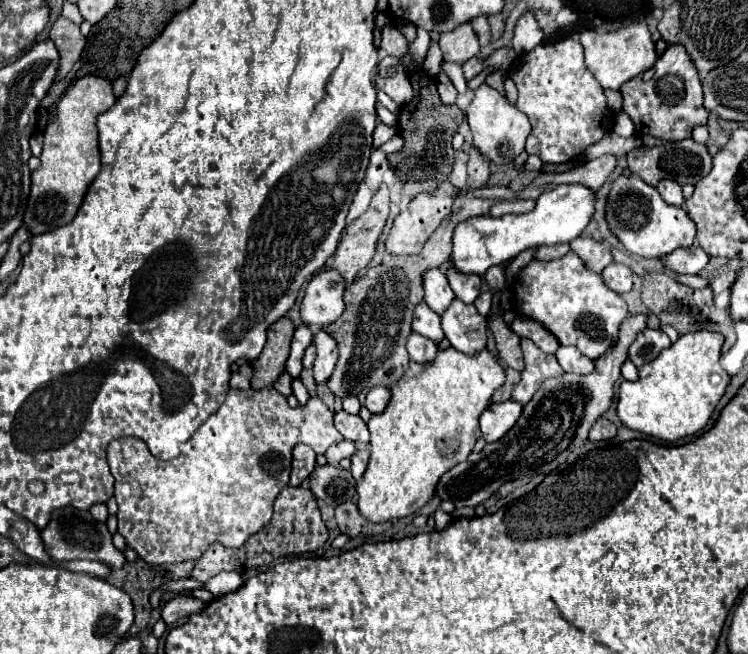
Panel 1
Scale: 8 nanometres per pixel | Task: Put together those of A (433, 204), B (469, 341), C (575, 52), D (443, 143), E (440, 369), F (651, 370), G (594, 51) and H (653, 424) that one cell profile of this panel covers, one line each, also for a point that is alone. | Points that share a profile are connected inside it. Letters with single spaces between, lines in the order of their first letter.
A
B
C
D
E
F H
G

